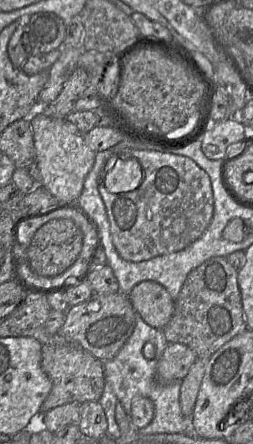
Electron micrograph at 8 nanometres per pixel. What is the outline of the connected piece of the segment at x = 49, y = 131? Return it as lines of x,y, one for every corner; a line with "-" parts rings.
36,110
29,121
34,135
35,160
41,173
40,184
58,200
57,203
77,204
85,178
95,163
96,152
86,144
84,135
67,118
51,118

